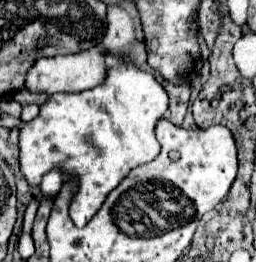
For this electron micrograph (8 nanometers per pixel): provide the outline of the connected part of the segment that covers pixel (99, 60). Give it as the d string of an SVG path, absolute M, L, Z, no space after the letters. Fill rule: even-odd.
M92 48L76 54L66 54L66 56L52 56L52 58L40 58L32 66L26 78L26 88L30 92L46 92L46 94L56 94L56 92L82 92L88 88L94 88L104 82L104 76L108 72L106 68L106 50L104 48Z

